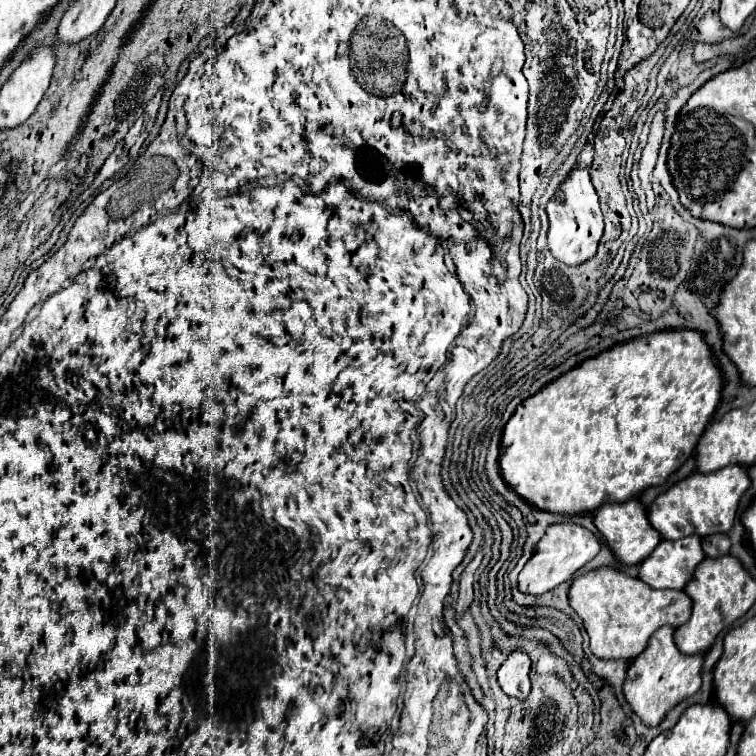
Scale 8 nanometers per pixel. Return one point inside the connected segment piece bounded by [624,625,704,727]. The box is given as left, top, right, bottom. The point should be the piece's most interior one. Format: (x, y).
(658, 679)

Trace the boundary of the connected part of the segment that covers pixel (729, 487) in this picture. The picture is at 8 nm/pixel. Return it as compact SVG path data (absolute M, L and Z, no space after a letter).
M728 465L716 473L692 473L690 477L678 481L666 493L658 495L654 503L648 507L648 519L652 527L662 535L662 539L680 539L688 533L696 533L700 537L714 533L728 533L740 497L748 491L750 477L744 465Z

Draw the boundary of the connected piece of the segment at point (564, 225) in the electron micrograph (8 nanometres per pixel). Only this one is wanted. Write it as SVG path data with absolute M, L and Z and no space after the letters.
M586 145L582 149L570 177L560 185L560 189L556 191L556 195L550 199L550 203L546 207L546 213L550 219L548 247L550 247L552 255L568 267L578 267L578 265L586 263L588 259L592 259L596 255L596 249L598 249L598 243L600 243L602 231L604 231L598 195L590 181L592 155L594 155L594 147Z

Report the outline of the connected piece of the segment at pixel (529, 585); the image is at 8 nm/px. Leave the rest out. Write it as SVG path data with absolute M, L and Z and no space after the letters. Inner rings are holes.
M576 523L550 525L546 529L544 537L540 539L532 559L526 563L526 567L518 575L520 591L542 595L542 593L554 589L556 585L568 581L582 565L586 565L590 559L594 559L598 555L598 551L600 551L600 541L586 527L580 527Z

